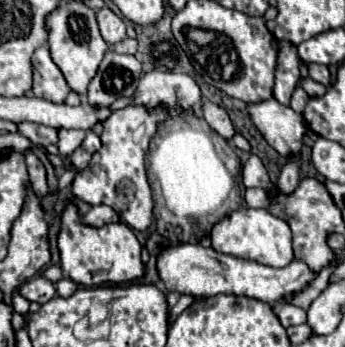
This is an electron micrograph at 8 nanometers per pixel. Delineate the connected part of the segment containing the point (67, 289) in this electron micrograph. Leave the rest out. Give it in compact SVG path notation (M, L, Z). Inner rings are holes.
M62 278L62 280L58 280L56 282L56 290L58 290L58 294L60 296L64 296L64 298L68 298L68 296L72 296L74 292L76 292L76 284L70 280L70 278Z

